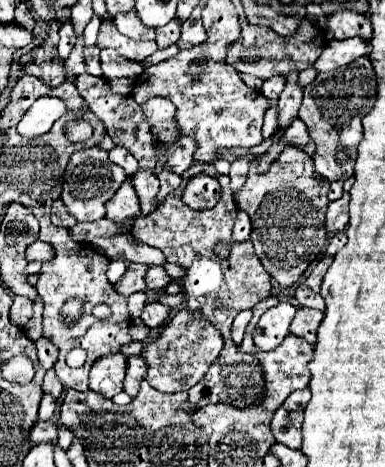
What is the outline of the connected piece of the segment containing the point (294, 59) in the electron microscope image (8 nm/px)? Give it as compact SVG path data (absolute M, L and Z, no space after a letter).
M240 18L240 28L242 28L242 36L238 38L234 46L234 52L230 52L232 54L230 62L238 72L258 76L262 80L268 80L270 76L288 76L290 72L306 70L310 64L318 60L318 56L322 54L326 46L324 34L320 34L320 40L318 40L320 30L310 20L304 20L296 36L290 36L290 38L282 38L266 26L252 26L244 18Z

